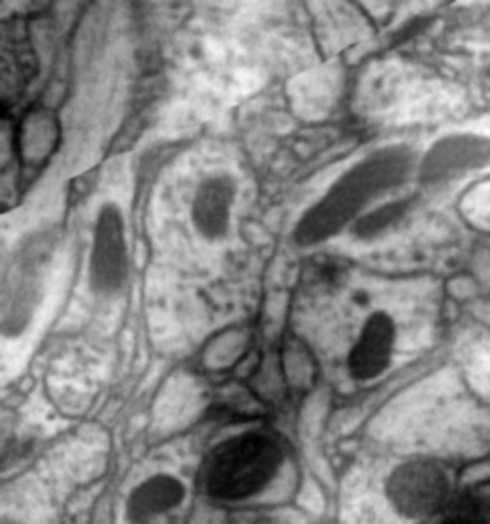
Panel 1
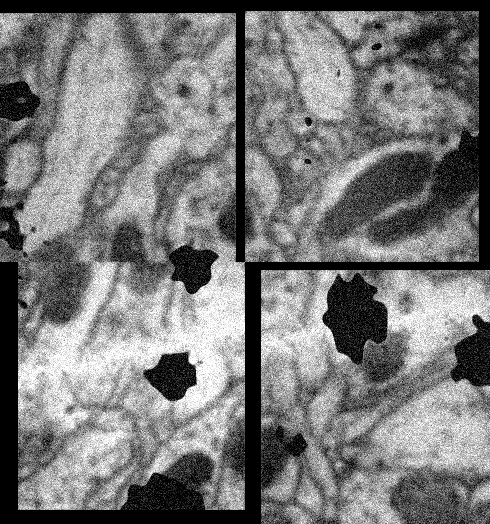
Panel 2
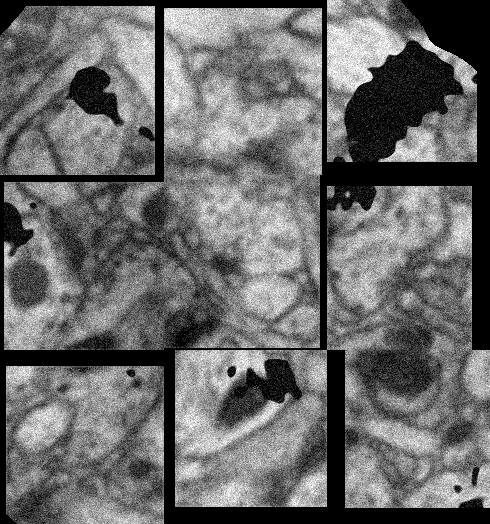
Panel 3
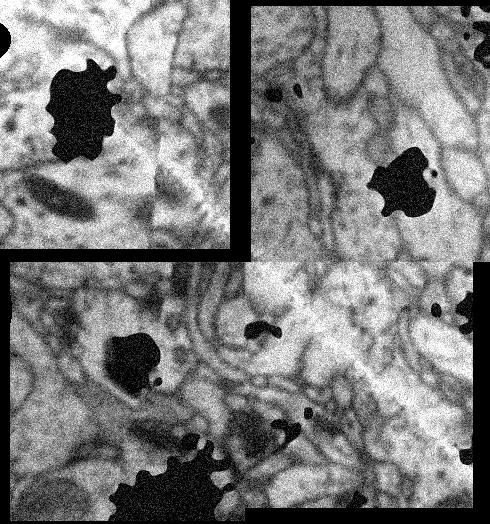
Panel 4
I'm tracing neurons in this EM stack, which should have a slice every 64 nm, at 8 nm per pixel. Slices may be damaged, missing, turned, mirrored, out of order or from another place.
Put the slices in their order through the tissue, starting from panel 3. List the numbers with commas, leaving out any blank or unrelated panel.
3, 4, 1, 2

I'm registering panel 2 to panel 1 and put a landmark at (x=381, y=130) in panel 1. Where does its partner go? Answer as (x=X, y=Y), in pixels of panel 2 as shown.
(x=393, y=135)

